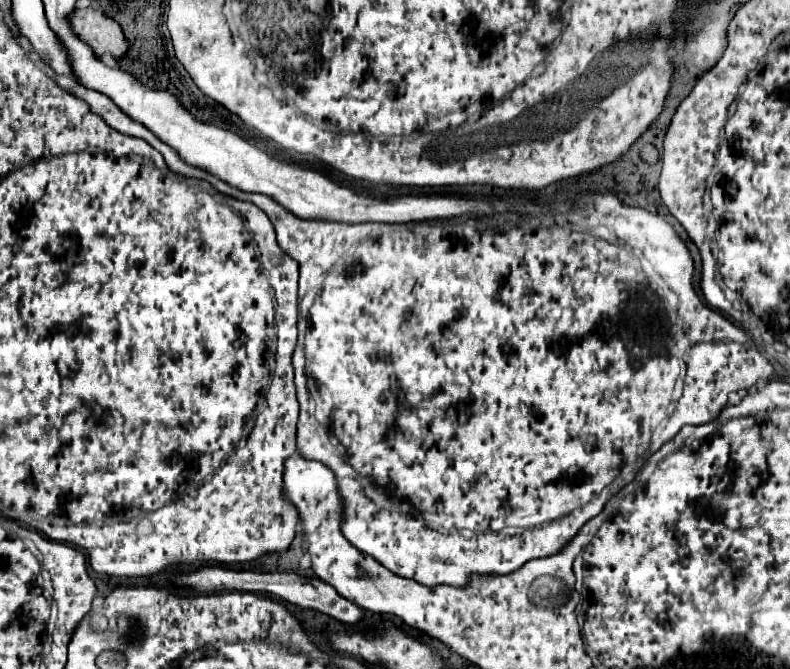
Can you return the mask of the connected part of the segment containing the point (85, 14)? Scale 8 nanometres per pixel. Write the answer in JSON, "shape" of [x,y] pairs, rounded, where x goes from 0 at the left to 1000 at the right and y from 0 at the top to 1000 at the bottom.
{"shape":[[[118,10],[95,13],[90,34],[95,49],[118,70],[123,85],[141,79],[146,88],[153,88],[163,76],[163,61],[158,58],[153,37],[128,16],[120,19]]]}

